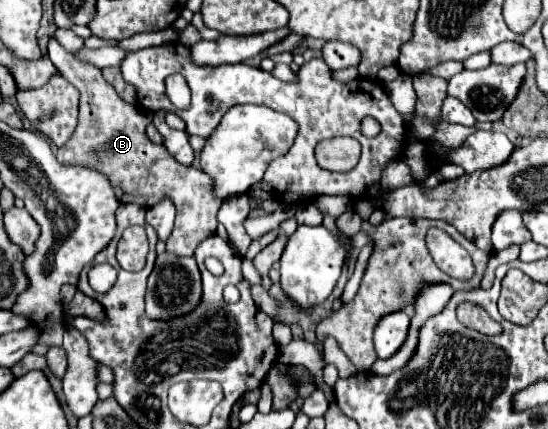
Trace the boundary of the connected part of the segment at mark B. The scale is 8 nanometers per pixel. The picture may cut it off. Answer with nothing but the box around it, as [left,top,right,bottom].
[49,38,223,256]

